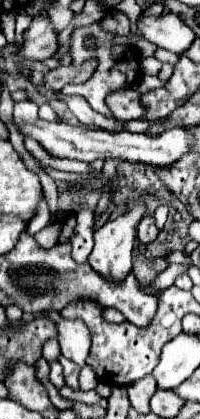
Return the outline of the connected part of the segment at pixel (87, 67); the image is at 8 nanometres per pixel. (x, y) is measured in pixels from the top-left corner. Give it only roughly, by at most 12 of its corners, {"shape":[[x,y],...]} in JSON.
{"shape":[[95,60],[59,66],[45,76],[47,90],[81,84],[95,72]]}

